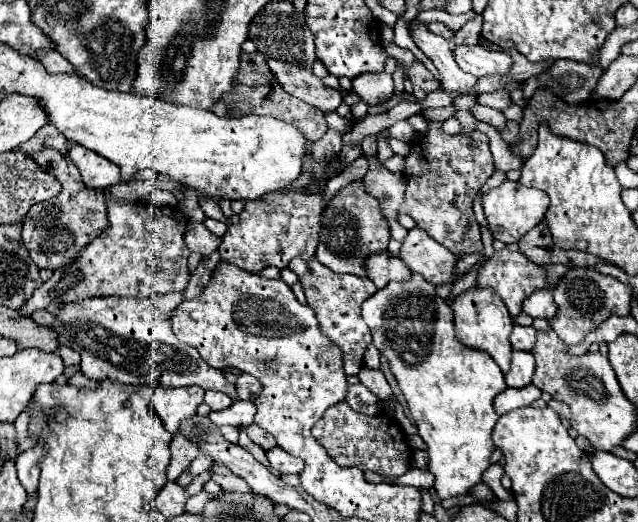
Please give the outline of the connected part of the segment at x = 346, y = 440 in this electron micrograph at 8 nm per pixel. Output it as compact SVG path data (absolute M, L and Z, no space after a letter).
M340 401L312 427L312 435L340 467L358 467L386 477L398 477L412 467L412 451L406 443L406 433L386 409L376 415L362 415L350 409L346 401Z

